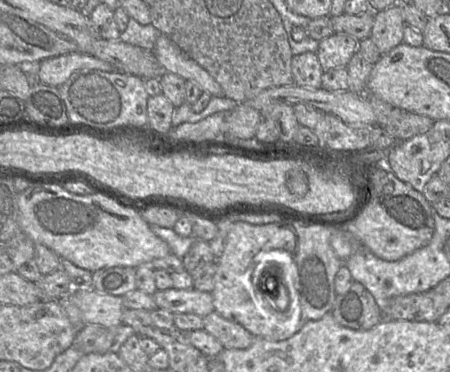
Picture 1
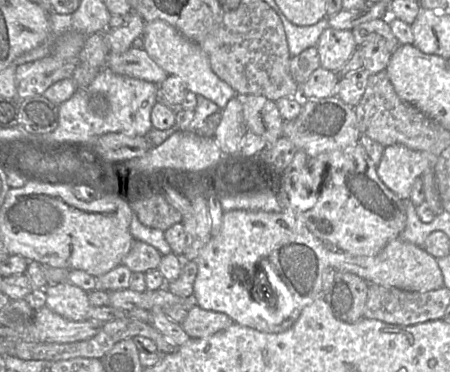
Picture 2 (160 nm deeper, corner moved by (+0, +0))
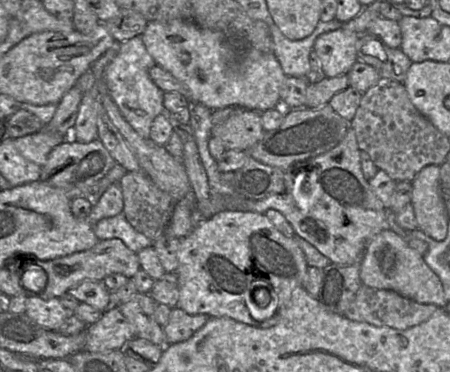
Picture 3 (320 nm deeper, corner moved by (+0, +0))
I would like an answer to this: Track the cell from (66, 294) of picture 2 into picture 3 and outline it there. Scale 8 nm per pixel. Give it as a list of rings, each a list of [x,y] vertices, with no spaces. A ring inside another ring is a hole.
[[[39,295],[28,297],[25,314],[37,325],[57,331],[65,320],[72,315],[61,303],[60,298],[42,299]]]

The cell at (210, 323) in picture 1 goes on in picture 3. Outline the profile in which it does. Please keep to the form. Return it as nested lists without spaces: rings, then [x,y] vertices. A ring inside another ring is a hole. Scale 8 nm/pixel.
[[[180,308],[171,309],[168,323],[163,326],[166,344],[174,344],[188,340],[209,320],[207,314],[187,314]]]

